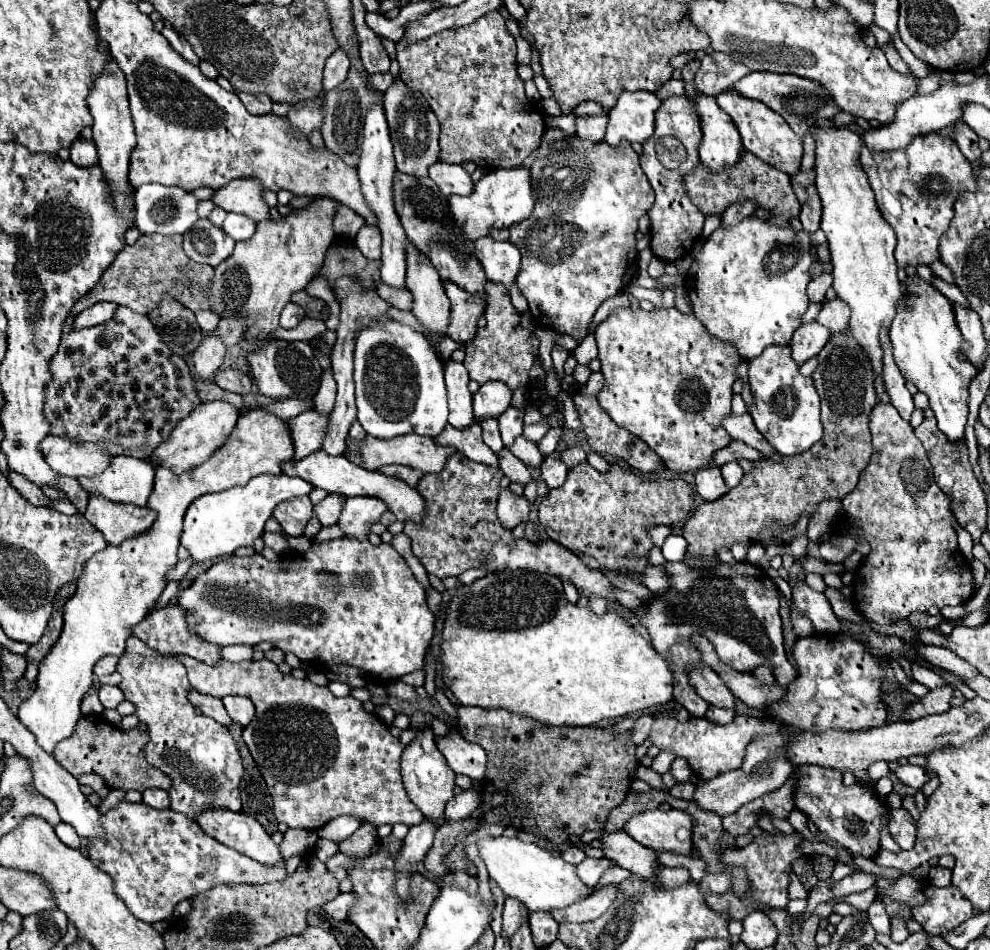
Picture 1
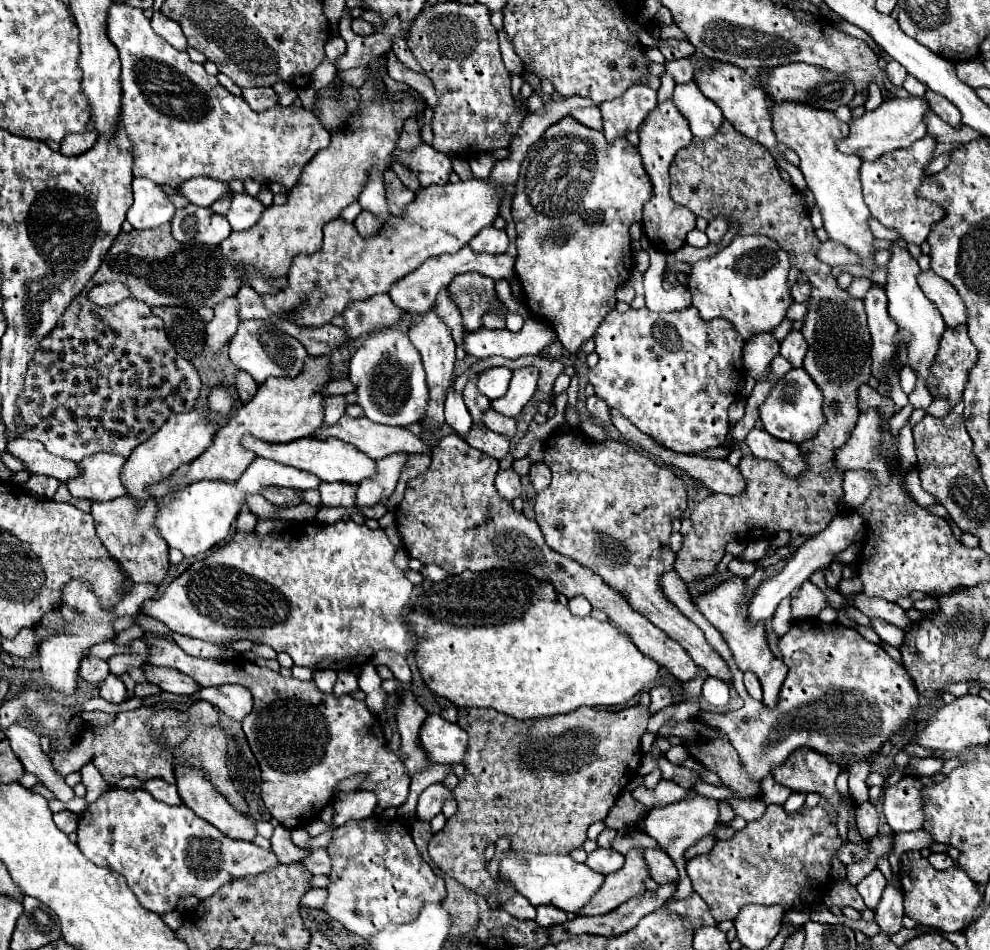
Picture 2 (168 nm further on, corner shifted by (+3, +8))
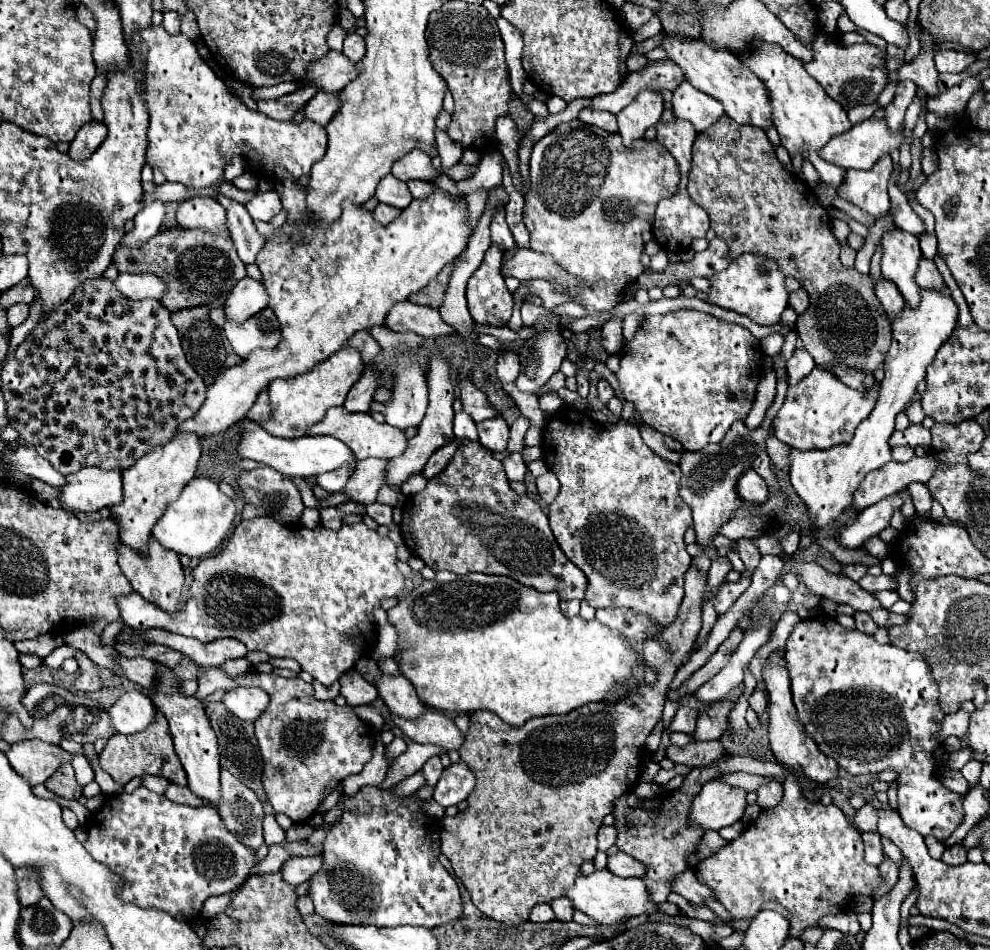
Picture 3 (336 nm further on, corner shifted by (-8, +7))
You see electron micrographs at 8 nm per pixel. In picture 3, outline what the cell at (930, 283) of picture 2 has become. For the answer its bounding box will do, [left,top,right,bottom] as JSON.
[917,258,945,290]

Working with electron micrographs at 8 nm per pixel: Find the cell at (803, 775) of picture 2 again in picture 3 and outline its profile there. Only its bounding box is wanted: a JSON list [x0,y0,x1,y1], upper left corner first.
[763,658,839,782]

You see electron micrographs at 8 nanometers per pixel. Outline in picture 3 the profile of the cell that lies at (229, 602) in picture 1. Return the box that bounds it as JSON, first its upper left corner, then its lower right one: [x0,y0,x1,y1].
[117,516,405,686]

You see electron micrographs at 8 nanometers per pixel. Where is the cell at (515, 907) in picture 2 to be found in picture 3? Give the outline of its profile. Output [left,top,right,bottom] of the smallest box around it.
[531,904,553,922]

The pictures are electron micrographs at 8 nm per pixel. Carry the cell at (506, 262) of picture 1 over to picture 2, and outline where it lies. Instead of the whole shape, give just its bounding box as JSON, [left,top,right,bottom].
[468,227,508,253]

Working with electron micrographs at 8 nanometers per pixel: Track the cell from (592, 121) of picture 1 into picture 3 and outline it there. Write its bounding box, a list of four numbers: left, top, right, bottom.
[579,108,617,132]

